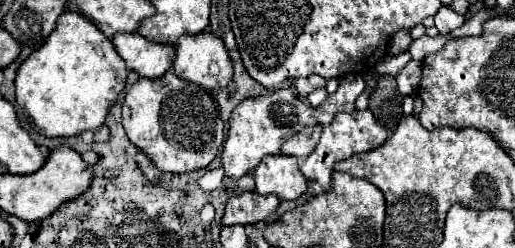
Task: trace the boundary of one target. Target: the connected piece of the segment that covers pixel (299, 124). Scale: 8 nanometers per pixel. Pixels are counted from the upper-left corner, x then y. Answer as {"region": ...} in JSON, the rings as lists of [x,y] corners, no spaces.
{"region":[[[346,74],[344,78],[338,80],[338,90],[326,98],[324,104],[320,106],[310,106],[308,102],[300,100],[292,90],[276,90],[266,96],[256,96],[256,98],[246,98],[242,100],[236,110],[230,116],[230,130],[228,138],[222,148],[222,168],[226,176],[230,178],[240,178],[248,172],[252,172],[264,156],[276,156],[280,154],[282,144],[298,134],[306,126],[326,126],[334,120],[338,112],[352,112],[356,106],[356,98],[362,94],[366,88],[364,76],[358,74]]]}

